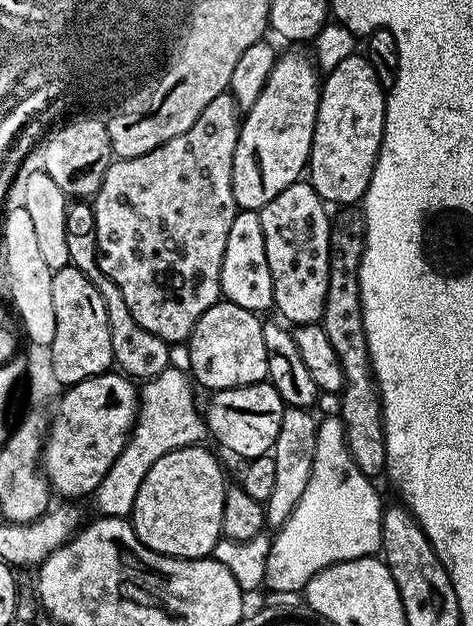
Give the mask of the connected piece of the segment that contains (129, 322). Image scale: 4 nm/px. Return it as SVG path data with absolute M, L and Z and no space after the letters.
M69 202L66 209L66 245L70 248L69 264L77 267L94 285L94 289L98 289L98 293L102 293L102 301L106 305L106 317L110 325L110 345L115 366L133 381L147 381L166 370L170 366L170 359L168 359L170 344L162 341L162 337L154 337L154 333L142 329L142 325L138 325L138 321L134 321L130 309L126 309L126 300L122 298L118 285L114 285L114 281L110 281L110 277L106 277L106 273L102 273L102 269L98 265L96 260L96 222L91 202Z

